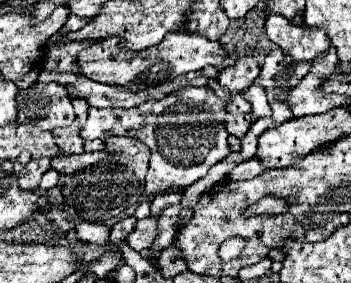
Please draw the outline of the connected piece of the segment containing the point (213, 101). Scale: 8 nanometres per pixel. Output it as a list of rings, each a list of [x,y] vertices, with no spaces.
[[[187,86],[177,92],[171,92],[169,96],[161,100],[147,100],[133,108],[89,108],[89,118],[81,130],[81,136],[85,140],[105,140],[109,136],[133,136],[143,140],[151,148],[151,162],[149,172],[145,178],[145,192],[147,194],[161,194],[171,188],[185,188],[195,184],[199,178],[207,176],[207,172],[225,160],[231,154],[229,142],[227,142],[227,128],[223,122],[225,116],[225,100],[217,98],[211,88],[195,88]]]

